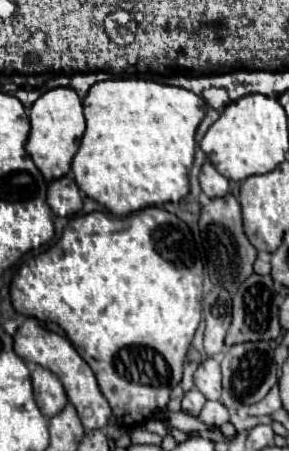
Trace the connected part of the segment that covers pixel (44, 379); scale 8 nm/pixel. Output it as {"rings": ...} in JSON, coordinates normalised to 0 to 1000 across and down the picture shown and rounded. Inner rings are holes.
{"rings":[[[118,814],[111,854],[118,854],[118,885],[152,925],[173,929],[228,902],[228,894],[235,894],[228,867],[221,867],[215,849],[201,845],[201,836],[187,827],[173,827],[166,818]]]}

